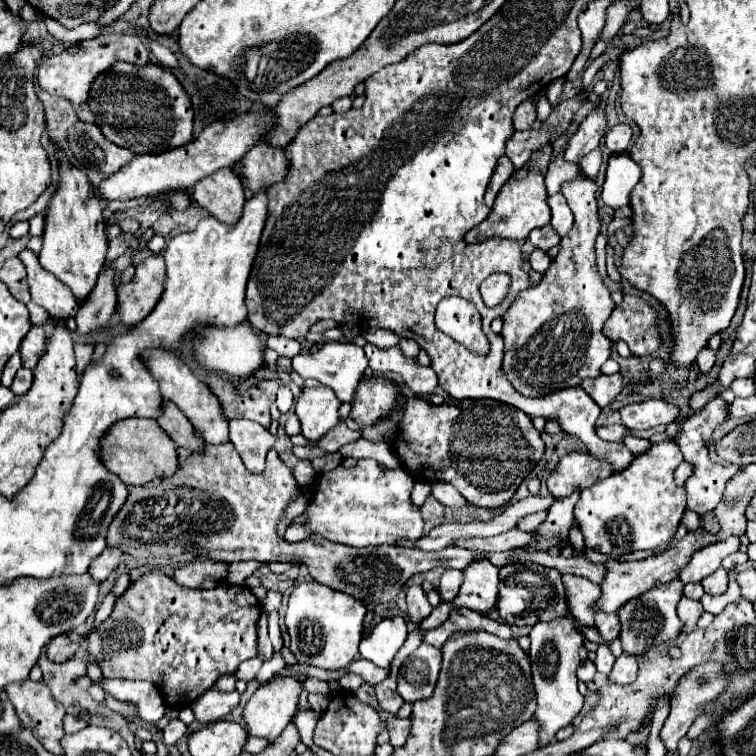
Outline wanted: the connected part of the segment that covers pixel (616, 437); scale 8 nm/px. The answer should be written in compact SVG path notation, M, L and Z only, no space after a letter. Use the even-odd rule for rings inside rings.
M618 424L618 426L600 426L600 428L596 428L596 434L598 434L602 440L620 442L622 436L628 434L628 428L626 428L624 424Z

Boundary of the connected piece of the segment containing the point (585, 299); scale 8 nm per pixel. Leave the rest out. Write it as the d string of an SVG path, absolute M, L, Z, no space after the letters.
M580 178L564 184L562 194L574 212L574 226L568 238L562 238L560 252L538 286L518 294L504 314L502 372L516 392L524 396L548 396L552 392L580 386L586 378L596 378L600 366L610 358L612 342L604 338L602 326L614 310L610 290L596 268L596 236L600 218L596 206L596 184Z

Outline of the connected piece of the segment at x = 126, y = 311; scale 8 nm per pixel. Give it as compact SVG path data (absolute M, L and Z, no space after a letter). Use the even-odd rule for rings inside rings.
M154 254L136 266L136 276L118 288L118 312L122 324L134 326L154 310L164 292L164 280L166 264L160 254Z

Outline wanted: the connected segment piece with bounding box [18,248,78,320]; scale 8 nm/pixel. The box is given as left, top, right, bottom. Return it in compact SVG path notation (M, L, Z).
M26 248L24 252L20 252L18 258L24 262L28 270L28 286L30 286L32 302L44 308L54 320L62 320L62 318L66 320L76 316L78 302L74 294L68 290L68 286L64 286L56 276L46 272L38 264L38 256L32 250Z

